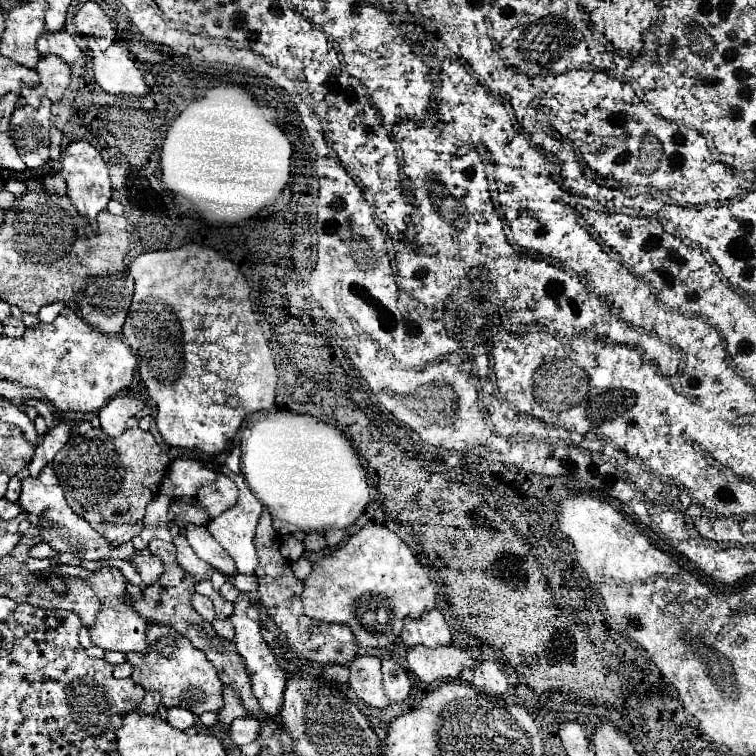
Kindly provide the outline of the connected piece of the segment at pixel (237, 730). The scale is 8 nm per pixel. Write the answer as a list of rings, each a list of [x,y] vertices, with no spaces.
[[[244,716],[244,718],[238,718],[230,724],[230,740],[236,744],[236,746],[244,746],[244,744],[250,744],[256,740],[258,736],[258,730],[260,730],[260,722],[256,718],[250,718],[250,716]]]

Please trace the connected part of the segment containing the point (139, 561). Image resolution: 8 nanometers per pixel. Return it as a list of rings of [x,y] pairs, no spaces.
[[[134,554],[132,558],[130,558],[130,562],[132,562],[132,566],[138,570],[138,574],[142,576],[142,582],[144,584],[152,584],[152,582],[156,582],[158,578],[160,578],[160,574],[162,574],[162,562],[158,560],[158,556],[154,556],[154,554],[148,554],[148,556],[142,556],[142,554]]]

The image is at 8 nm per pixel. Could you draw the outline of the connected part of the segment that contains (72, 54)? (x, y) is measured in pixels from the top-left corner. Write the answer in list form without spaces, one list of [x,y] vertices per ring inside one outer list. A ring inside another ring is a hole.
[[[62,30],[58,34],[44,32],[42,38],[38,38],[38,50],[42,56],[52,56],[52,54],[58,56],[70,66],[82,56],[82,50],[76,46],[74,38],[66,30]]]

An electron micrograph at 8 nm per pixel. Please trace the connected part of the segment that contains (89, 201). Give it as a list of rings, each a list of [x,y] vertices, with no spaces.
[[[78,140],[72,142],[66,152],[64,152],[64,160],[62,160],[62,176],[68,184],[68,196],[74,204],[74,208],[78,210],[80,216],[88,218],[90,222],[96,220],[98,212],[106,210],[110,198],[112,198],[112,186],[110,186],[110,176],[108,176],[108,166],[102,160],[100,152],[88,144],[86,140]]]

